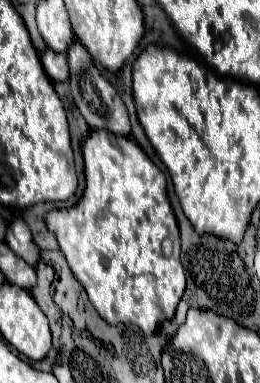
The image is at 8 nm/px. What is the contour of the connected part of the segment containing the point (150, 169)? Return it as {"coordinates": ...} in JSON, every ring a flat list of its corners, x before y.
{"coordinates":[[95,130,91,132,85,142,83,142,83,160,85,160,85,178,87,178,87,186,85,186,85,194,79,200,77,206,69,208,69,210,53,210,47,214,47,226,49,230,57,236,59,248,67,258,67,264,71,268,71,272,75,274,75,278,81,282,81,286,85,288,89,302,95,306,95,310,99,312,99,316,109,322,109,324,135,324,139,326,145,334,153,334,165,320,171,320,175,314,175,308,185,292,185,272,181,266,181,250,179,250,179,228,177,228,177,220,175,214,171,210,171,204,167,200,167,184,165,184,165,176,157,170,157,166,149,160,149,156,127,136,115,136,109,134,105,130]]}

